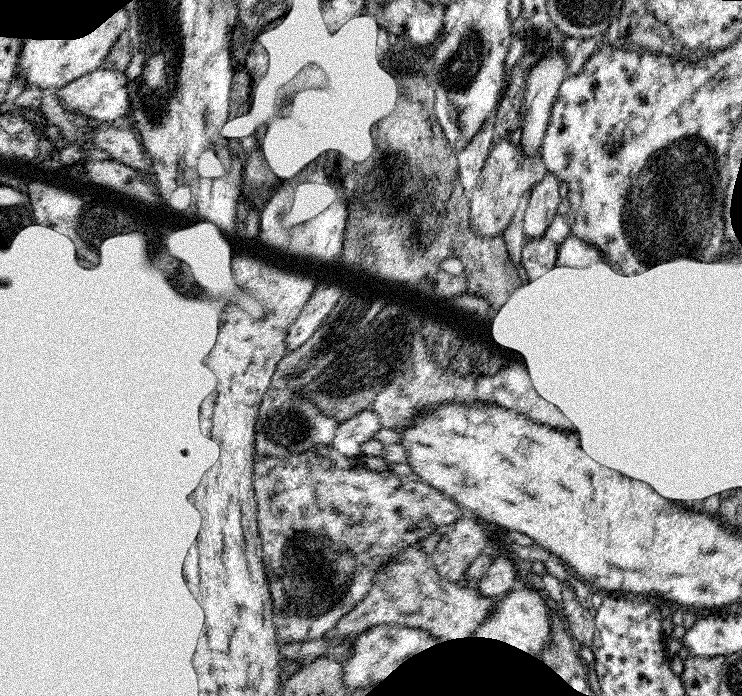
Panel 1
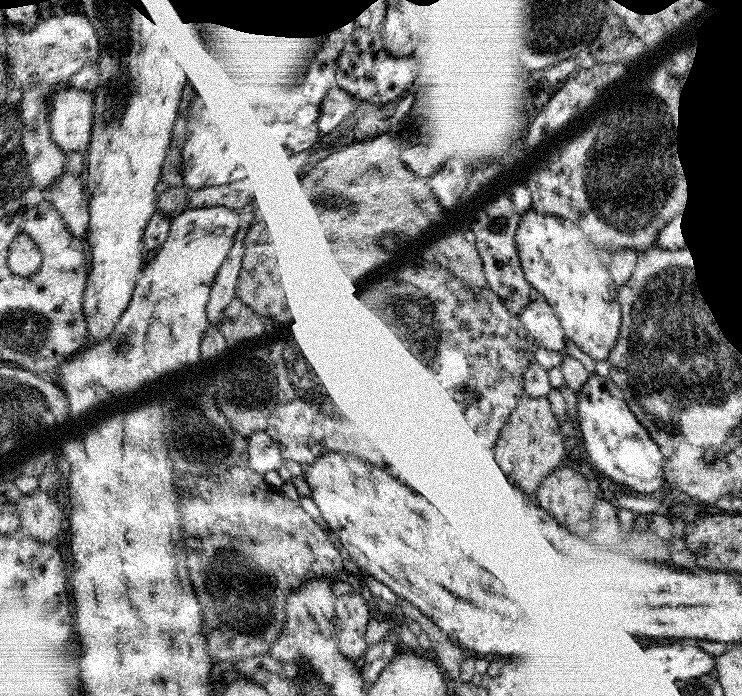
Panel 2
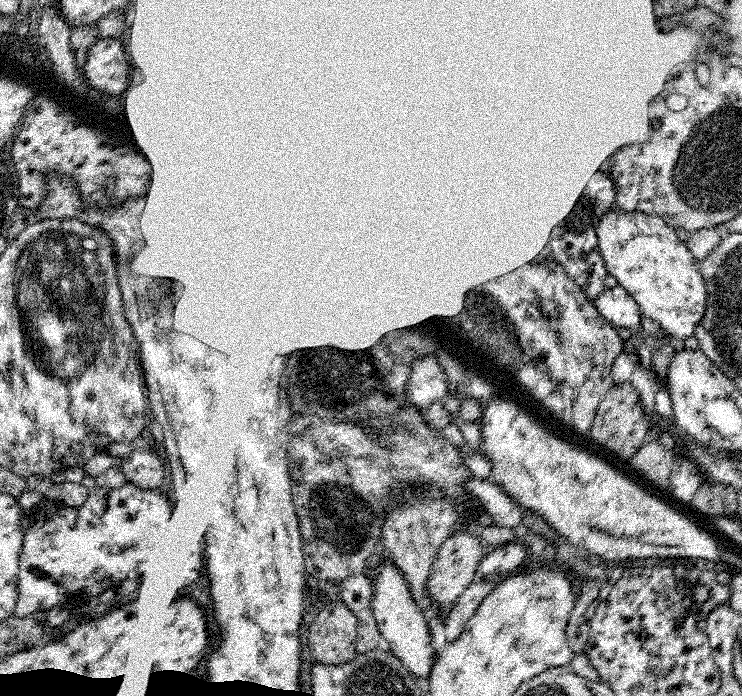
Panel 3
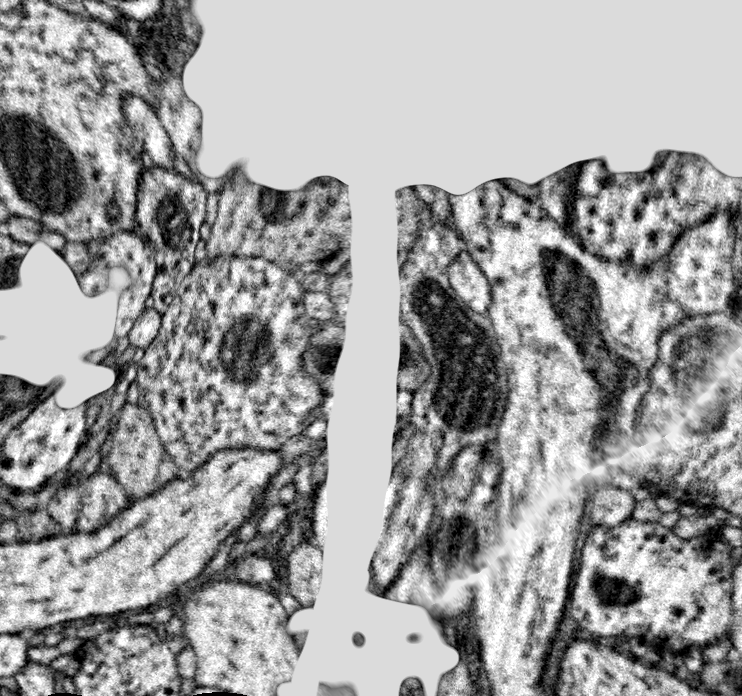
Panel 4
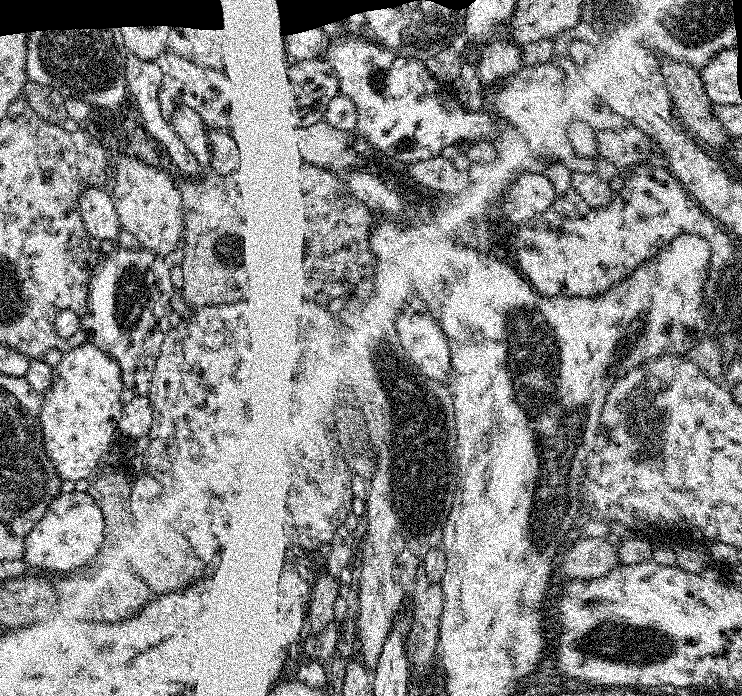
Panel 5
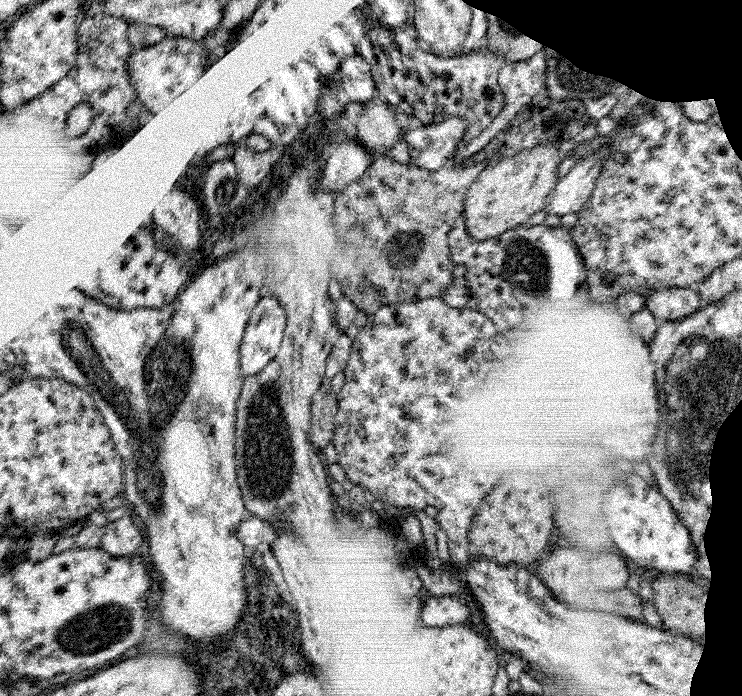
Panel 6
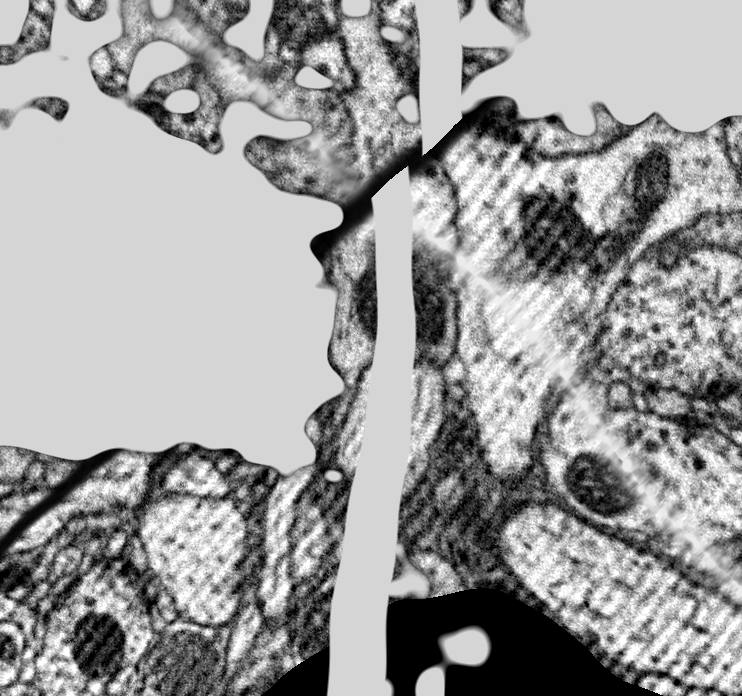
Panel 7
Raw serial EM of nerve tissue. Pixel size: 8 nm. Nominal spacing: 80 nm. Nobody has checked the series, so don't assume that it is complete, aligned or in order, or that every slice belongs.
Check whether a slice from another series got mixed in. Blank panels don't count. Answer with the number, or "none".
none

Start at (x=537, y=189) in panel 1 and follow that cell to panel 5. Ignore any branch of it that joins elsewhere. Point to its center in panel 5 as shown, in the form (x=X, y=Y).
(x=98, y=216)

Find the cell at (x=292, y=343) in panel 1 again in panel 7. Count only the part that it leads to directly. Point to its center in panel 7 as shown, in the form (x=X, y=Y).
(x=422, y=190)

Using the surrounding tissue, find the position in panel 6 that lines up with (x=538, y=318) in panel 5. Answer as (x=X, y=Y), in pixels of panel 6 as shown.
(x=170, y=328)

